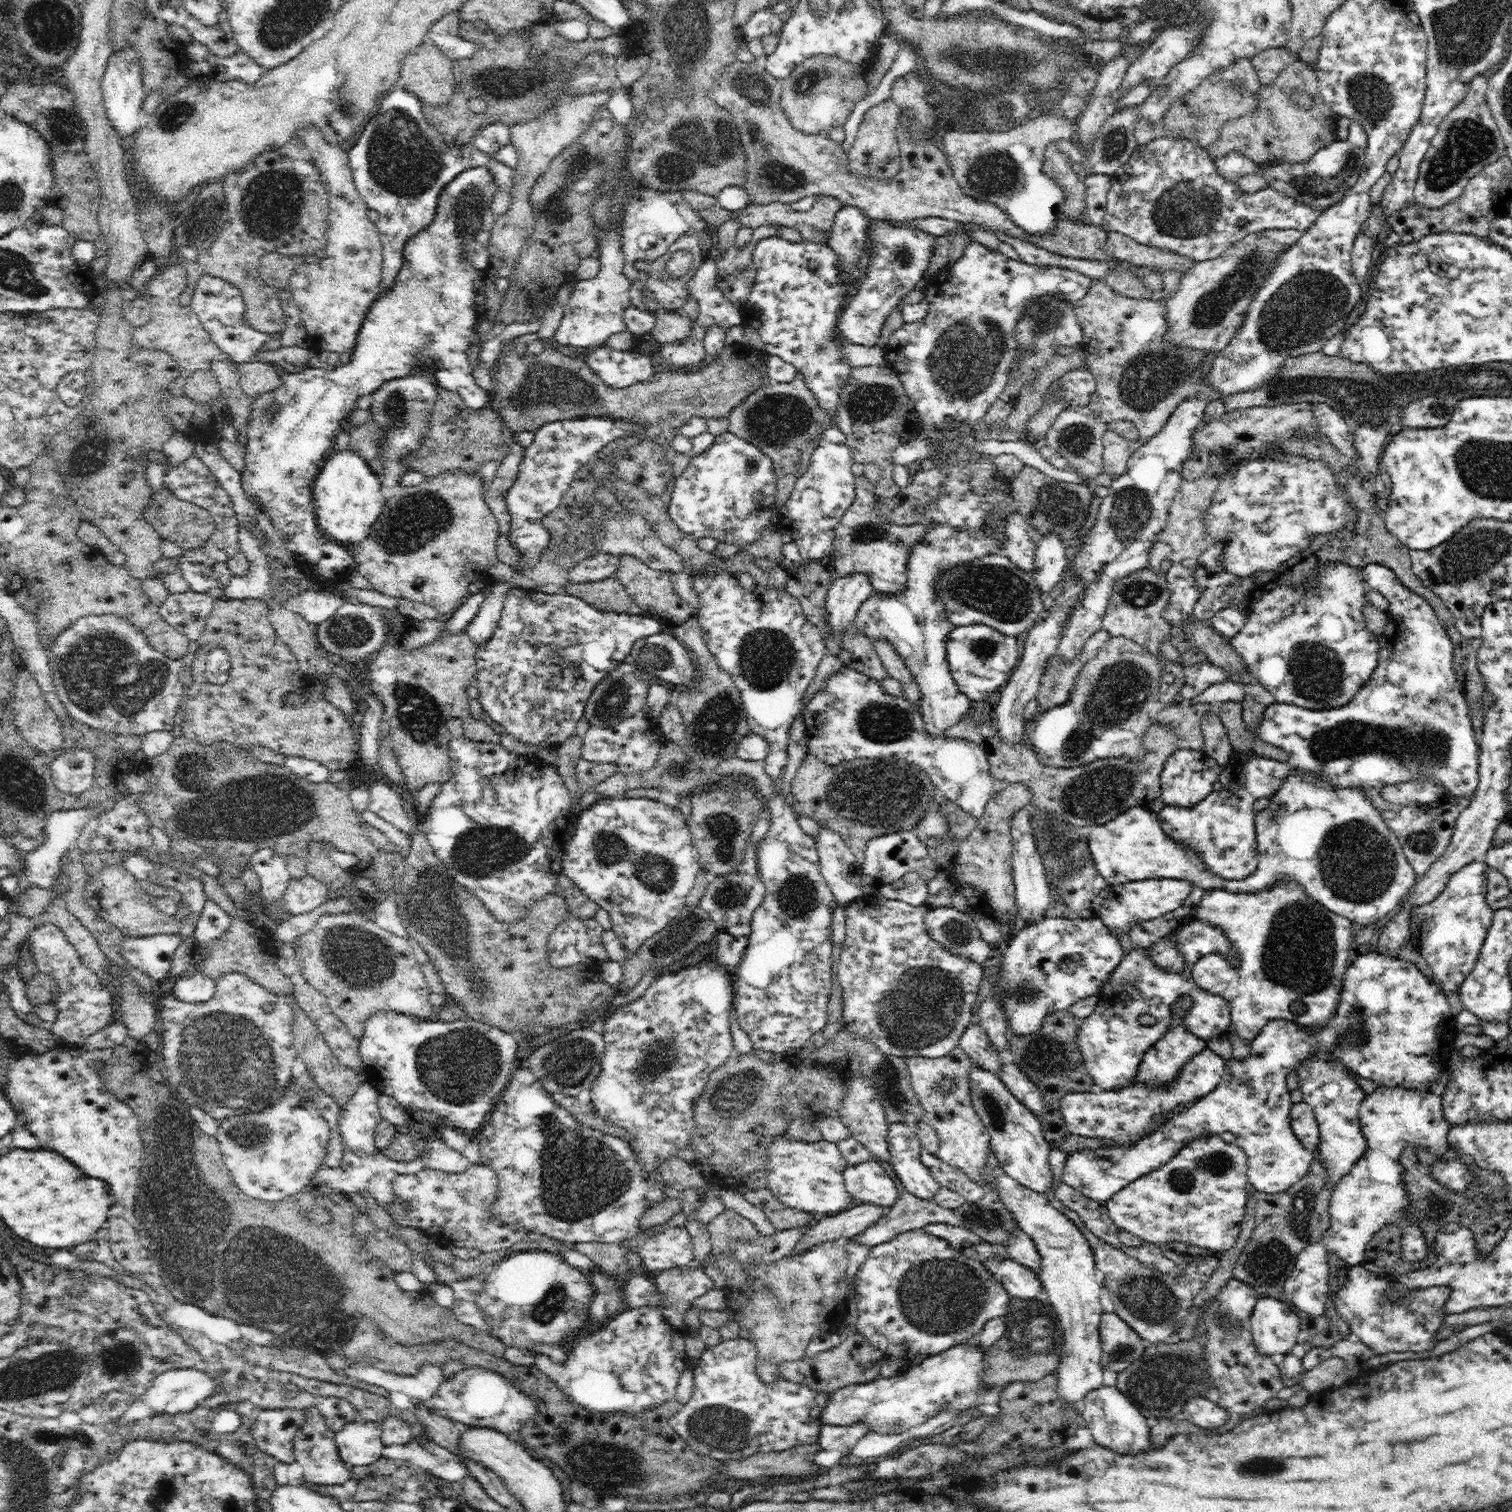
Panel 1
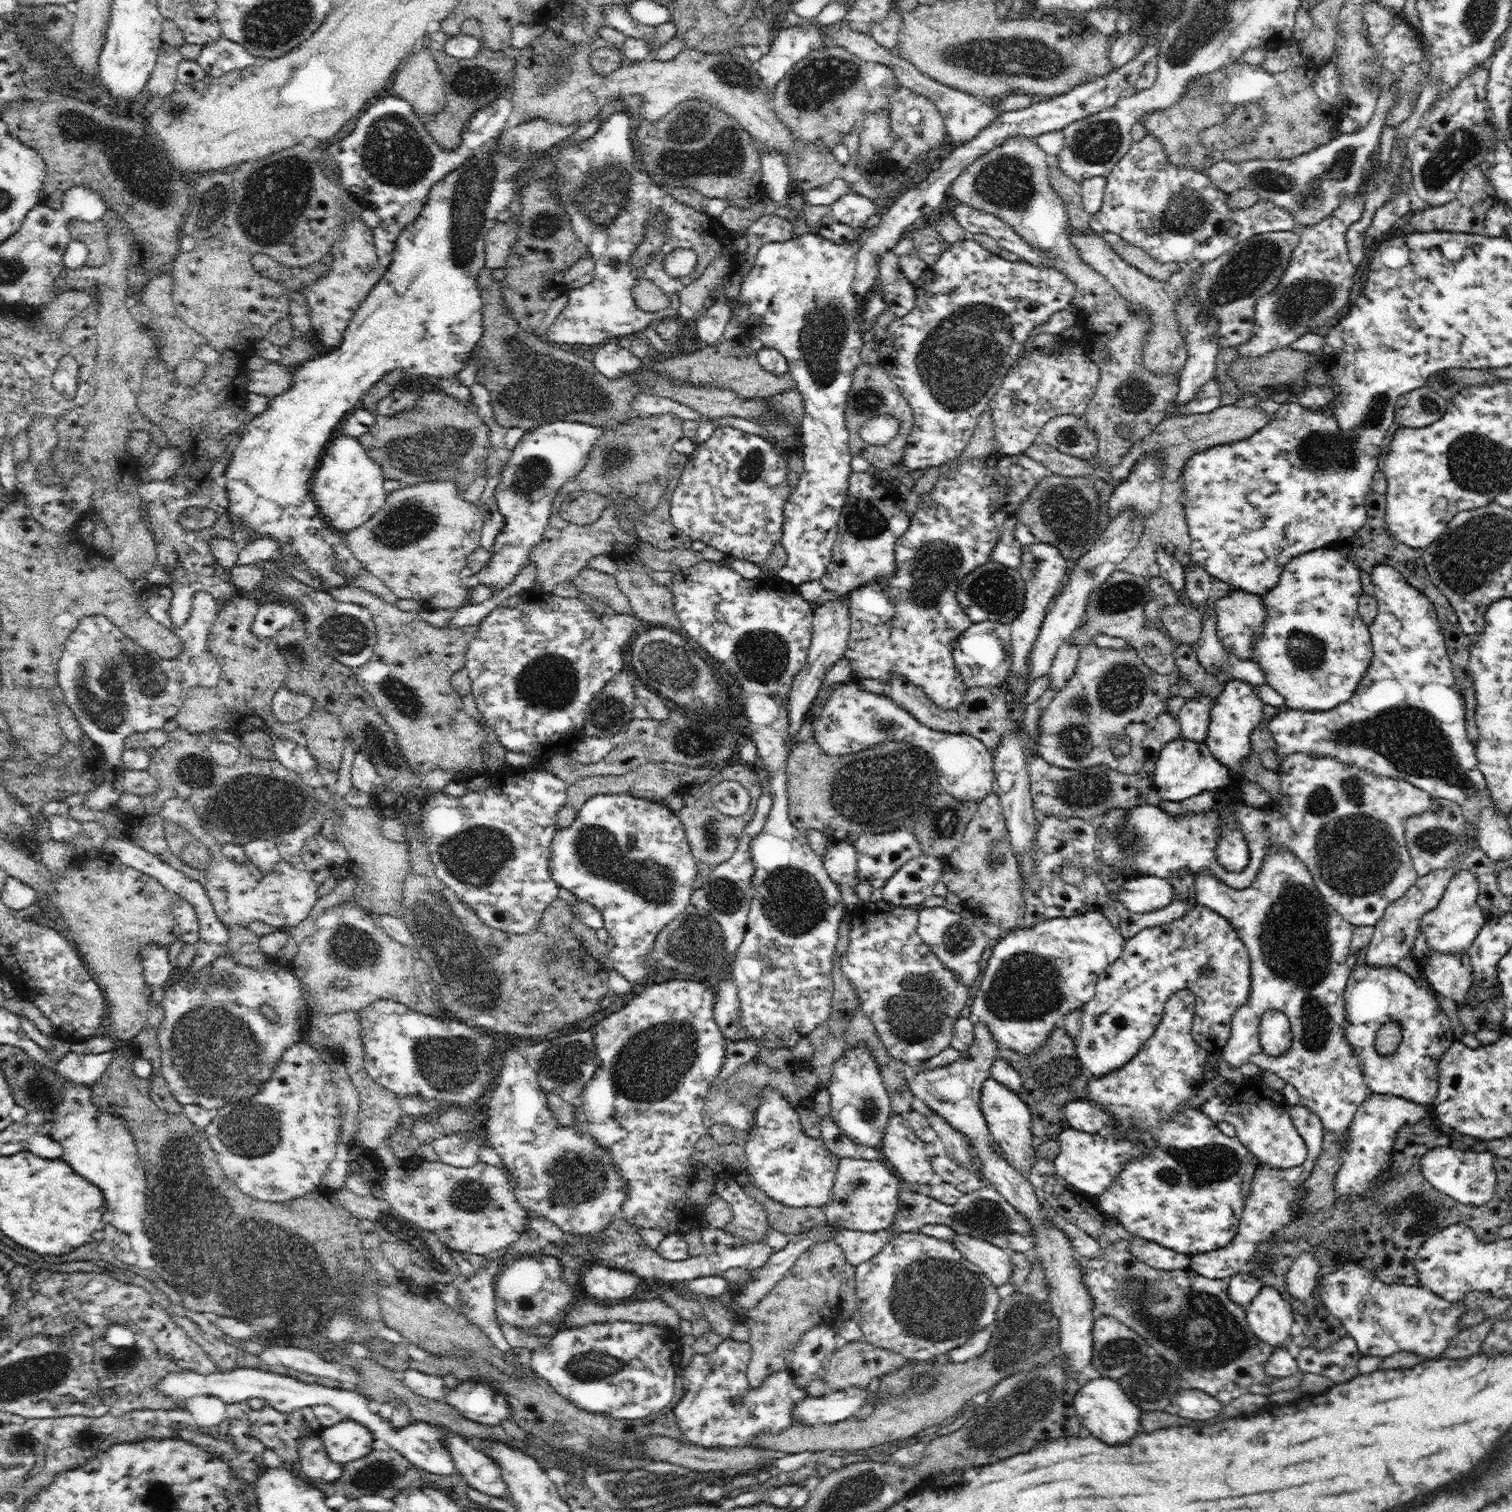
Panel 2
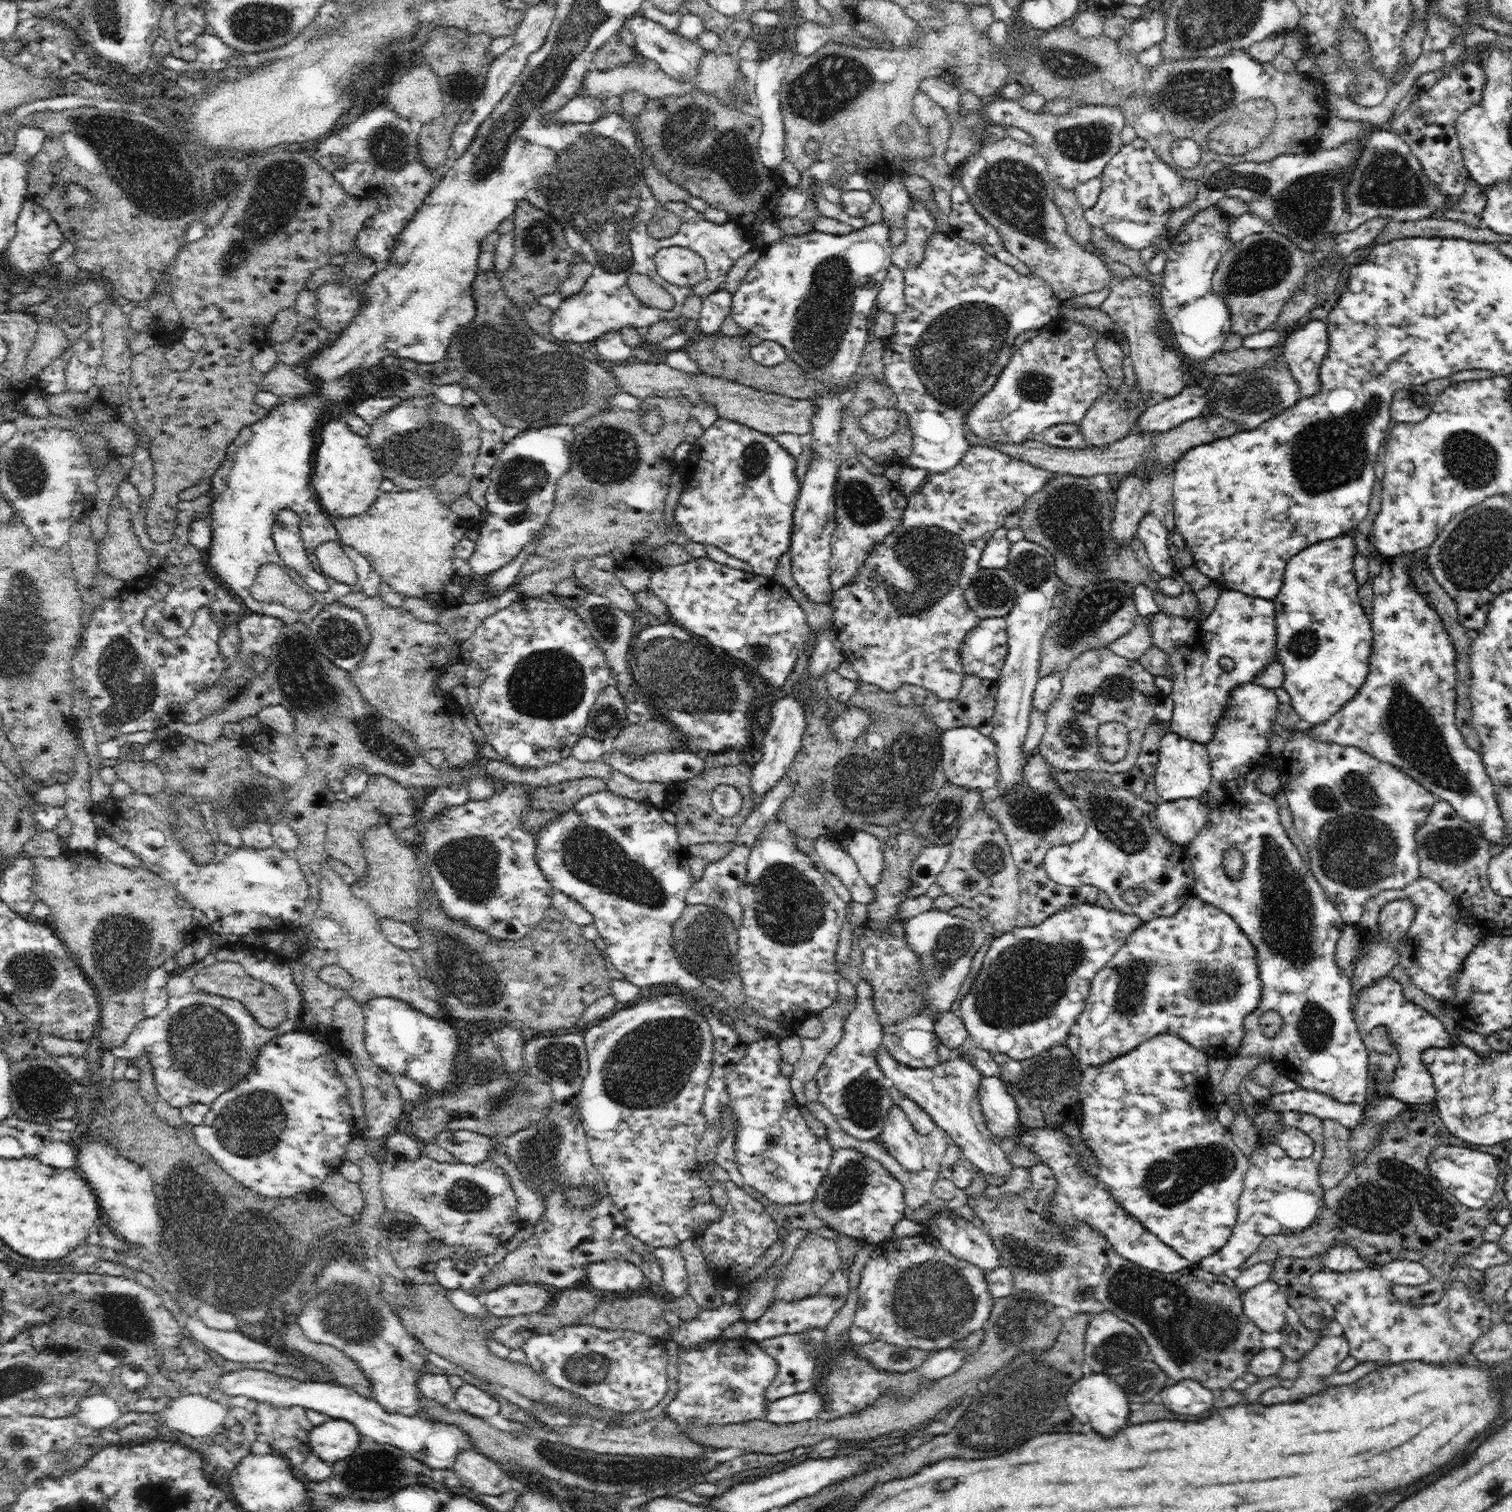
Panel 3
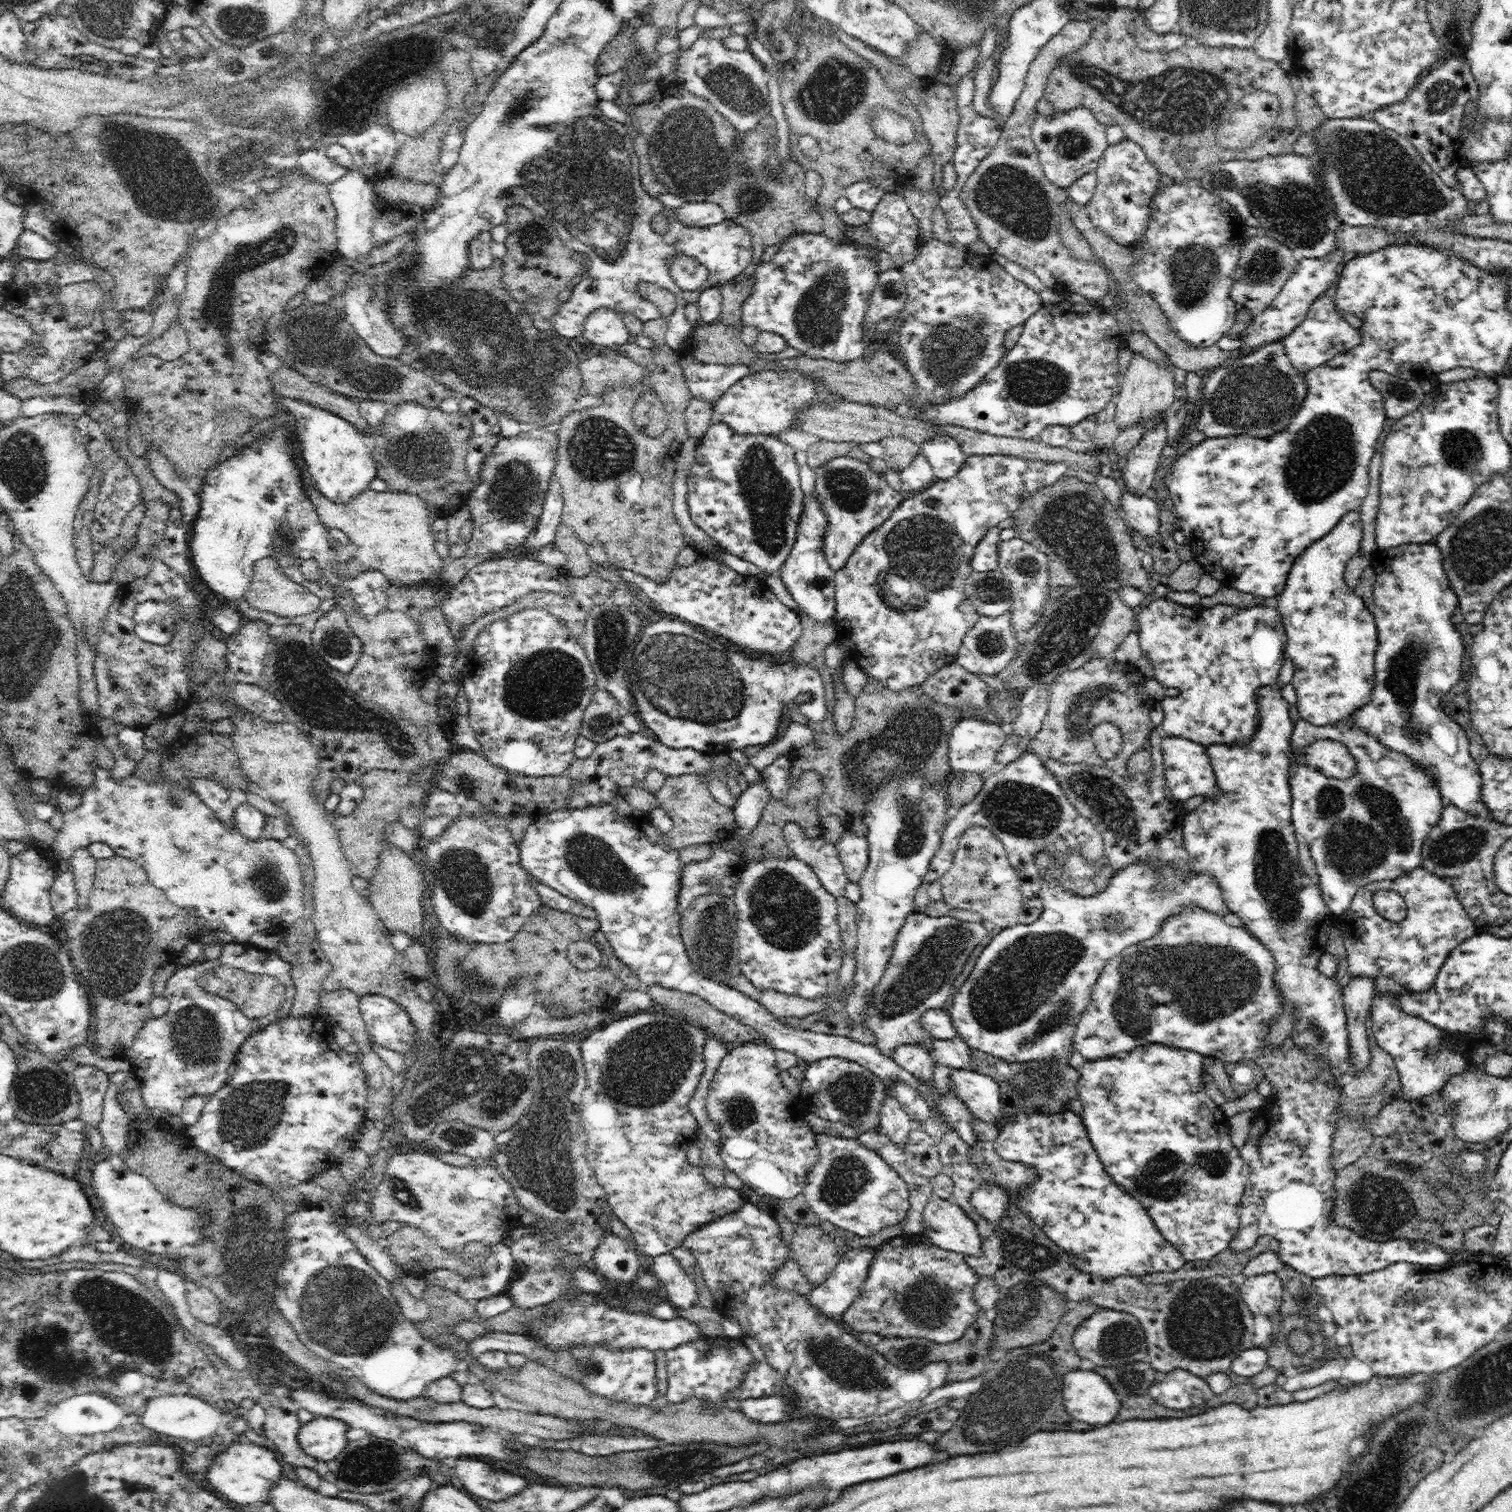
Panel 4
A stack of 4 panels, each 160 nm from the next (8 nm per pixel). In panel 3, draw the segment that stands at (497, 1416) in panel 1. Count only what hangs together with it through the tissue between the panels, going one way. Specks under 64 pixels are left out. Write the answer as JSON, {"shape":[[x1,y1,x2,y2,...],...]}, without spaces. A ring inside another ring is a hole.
{"shape":[[464,1383,455,1392,453,1405,476,1417,492,1417,501,1413,500,1403,482,1387]]}

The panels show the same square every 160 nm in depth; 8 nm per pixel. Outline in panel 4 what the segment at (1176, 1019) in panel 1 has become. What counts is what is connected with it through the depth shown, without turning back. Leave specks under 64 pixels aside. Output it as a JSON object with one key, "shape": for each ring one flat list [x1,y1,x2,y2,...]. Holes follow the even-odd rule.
{"shape":[[1148,1044,1134,1048,1130,1053,1123,1056,1108,1057,1106,1059,1088,1060,1080,1068,1077,1092,1083,1104,1081,1115,1089,1139,1096,1149,1097,1155,1104,1165,1104,1170,1112,1177,1112,1180,1120,1187,1129,1192,1152,1217,1154,1224,1158,1227,1161,1235,1172,1246,1179,1250,1183,1257,1189,1260,1210,1260,1222,1251,1227,1252,1230,1241,1234,1238,1239,1227,1239,1204,1249,1180,1249,1169,1244,1159,1239,1154,1239,1149,1234,1147,1230,1140,1228,1117,1224,1115,1222,1108,1216,1104,1204,1089,1202,1074,1205,1072,1202,1065,1202,1055,1185,1048,1176,1048,1166,1044]]}

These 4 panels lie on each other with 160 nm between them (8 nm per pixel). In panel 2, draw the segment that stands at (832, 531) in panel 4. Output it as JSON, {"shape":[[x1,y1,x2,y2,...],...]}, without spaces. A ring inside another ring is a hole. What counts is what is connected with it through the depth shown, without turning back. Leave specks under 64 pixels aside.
{"shape":[[867,471,852,472,848,484,848,499,840,513,837,539,828,570,820,580,797,586,804,600,810,603,823,605,844,597,866,582,872,582,879,577,894,577,897,574,894,546,896,540,910,526,910,516,898,507,901,496,894,494,880,478,873,477]]}

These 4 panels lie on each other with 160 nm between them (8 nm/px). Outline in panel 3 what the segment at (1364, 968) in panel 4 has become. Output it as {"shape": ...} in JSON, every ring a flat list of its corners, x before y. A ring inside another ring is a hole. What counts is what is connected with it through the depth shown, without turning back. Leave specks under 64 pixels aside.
{"shape":[[1424,876,1414,880,1402,890,1384,890,1384,892,1376,894,1368,900,1362,919,1355,926,1361,941,1361,952,1354,956,1352,961,1356,964,1360,957,1363,957,1370,950,1372,942,1378,940,1378,936,1382,934,1380,933,1378,914,1386,904,1398,899,1410,899,1417,907,1417,914,1411,928,1407,931,1405,938,1397,945,1400,954,1399,966,1406,971,1418,989,1441,1002,1452,1000,1454,998,1455,979,1463,968,1464,958,1473,952,1485,934,1482,934,1482,930,1471,926,1465,920,1465,916,1457,906,1456,899,1447,890]]}

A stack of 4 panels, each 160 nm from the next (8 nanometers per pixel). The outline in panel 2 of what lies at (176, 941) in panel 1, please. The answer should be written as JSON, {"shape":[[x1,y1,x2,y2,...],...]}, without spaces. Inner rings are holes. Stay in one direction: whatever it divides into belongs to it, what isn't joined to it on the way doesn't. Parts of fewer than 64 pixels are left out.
{"shape":[[149,944,141,950,143,978,150,987,150,997,161,1004,164,998,164,988,174,967,168,959,168,947,162,944]]}

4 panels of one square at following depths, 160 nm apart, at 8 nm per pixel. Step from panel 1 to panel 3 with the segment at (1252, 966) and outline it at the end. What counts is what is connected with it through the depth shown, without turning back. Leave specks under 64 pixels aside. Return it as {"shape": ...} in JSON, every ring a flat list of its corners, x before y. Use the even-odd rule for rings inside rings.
{"shape":[[1255,681,1233,688,1229,700,1228,712,1219,720,1213,739,1205,744,1212,775,1207,790,1208,822,1185,850,1192,865,1196,898,1232,916,1258,953,1261,999,1257,1007,1244,1017,1244,1042,1240,1055,1262,1057,1262,1062,1272,1063,1279,1074,1297,1082,1302,1089,1316,1090,1338,1102,1364,1104,1368,1086,1368,1052,1352,1012,1351,979,1334,961,1337,943,1346,925,1314,873,1304,866,1302,856,1284,831,1274,794,1266,795,1256,787,1260,774,1277,768,1277,755,1270,753,1268,743,1272,739,1268,740,1268,737,1273,733,1272,725,1276,722,1280,702,1272,688],[1230,847,1242,851,1244,857,1244,868,1238,878,1228,876,1224,870,1223,858],[1267,1010,1278,1011,1282,1015,1282,1030,1274,1038,1268,1038,1259,1025,1260,1016]]}

